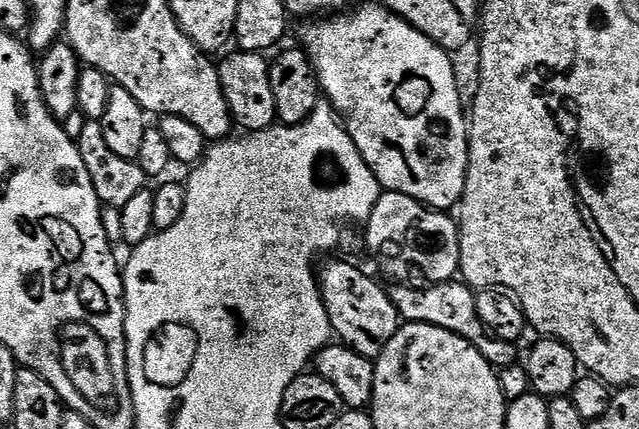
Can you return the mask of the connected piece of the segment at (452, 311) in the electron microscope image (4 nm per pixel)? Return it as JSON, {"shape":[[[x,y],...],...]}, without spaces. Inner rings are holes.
{"shape":[[[461,281],[455,282],[453,284],[453,287],[451,287],[450,283],[436,283],[436,284],[427,286],[425,289],[419,289],[417,286],[414,286],[414,285],[394,285],[394,287],[391,286],[389,288],[389,293],[390,293],[391,301],[396,305],[396,309],[398,310],[399,316],[401,316],[401,318],[403,320],[405,320],[405,322],[407,322],[407,323],[427,323],[428,325],[438,326],[440,329],[450,330],[452,333],[456,333],[460,337],[466,338],[467,341],[469,341],[471,343],[471,345],[473,345],[476,348],[476,350],[478,350],[480,352],[480,354],[482,354],[484,356],[484,358],[486,358],[488,360],[488,362],[490,362],[491,366],[493,366],[495,369],[501,369],[503,367],[515,366],[515,364],[517,364],[520,359],[520,351],[519,351],[519,355],[518,355],[518,349],[520,349],[519,344],[518,343],[509,343],[508,341],[504,341],[503,339],[494,338],[494,336],[491,335],[489,331],[487,331],[486,327],[480,321],[480,313],[476,313],[476,294],[475,294],[475,292],[473,290],[468,289],[466,284]],[[453,287],[454,287],[454,291],[456,294],[458,294],[458,295],[463,294],[462,295],[462,303],[450,303],[454,299],[453,293],[450,292],[450,289],[452,289]]]}

